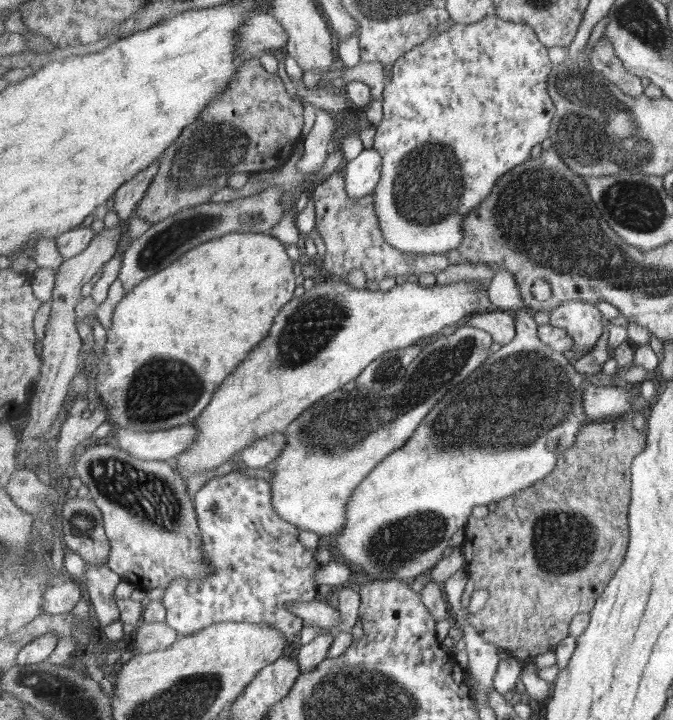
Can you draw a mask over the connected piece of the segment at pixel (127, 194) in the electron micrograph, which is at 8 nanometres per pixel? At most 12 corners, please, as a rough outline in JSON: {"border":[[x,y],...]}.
{"border":[[161,160],[119,188],[114,210],[120,221],[135,216]]}

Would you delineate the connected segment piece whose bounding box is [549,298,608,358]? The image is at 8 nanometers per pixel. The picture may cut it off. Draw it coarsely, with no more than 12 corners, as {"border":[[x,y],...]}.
{"border":[[575,298],[550,313],[550,324],[575,340],[576,358],[608,334],[598,305]]}

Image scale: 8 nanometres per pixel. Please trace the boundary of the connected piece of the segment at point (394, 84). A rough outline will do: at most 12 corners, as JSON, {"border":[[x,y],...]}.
{"border":[[493,12],[403,54],[372,149],[403,253],[551,137],[550,48]]}

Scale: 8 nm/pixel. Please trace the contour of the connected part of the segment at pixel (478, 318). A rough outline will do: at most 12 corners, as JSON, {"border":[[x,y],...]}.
{"border":[[514,313],[474,314],[468,324],[486,330],[501,345],[517,330]]}

